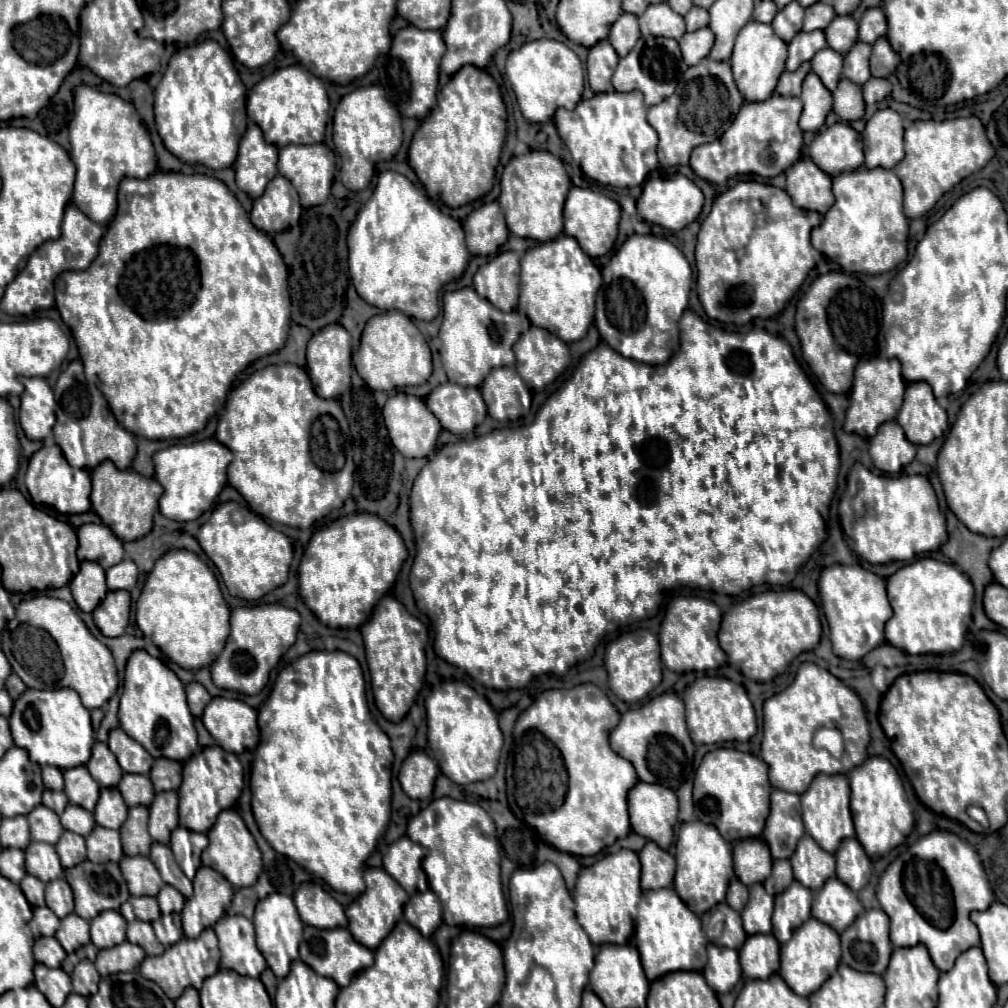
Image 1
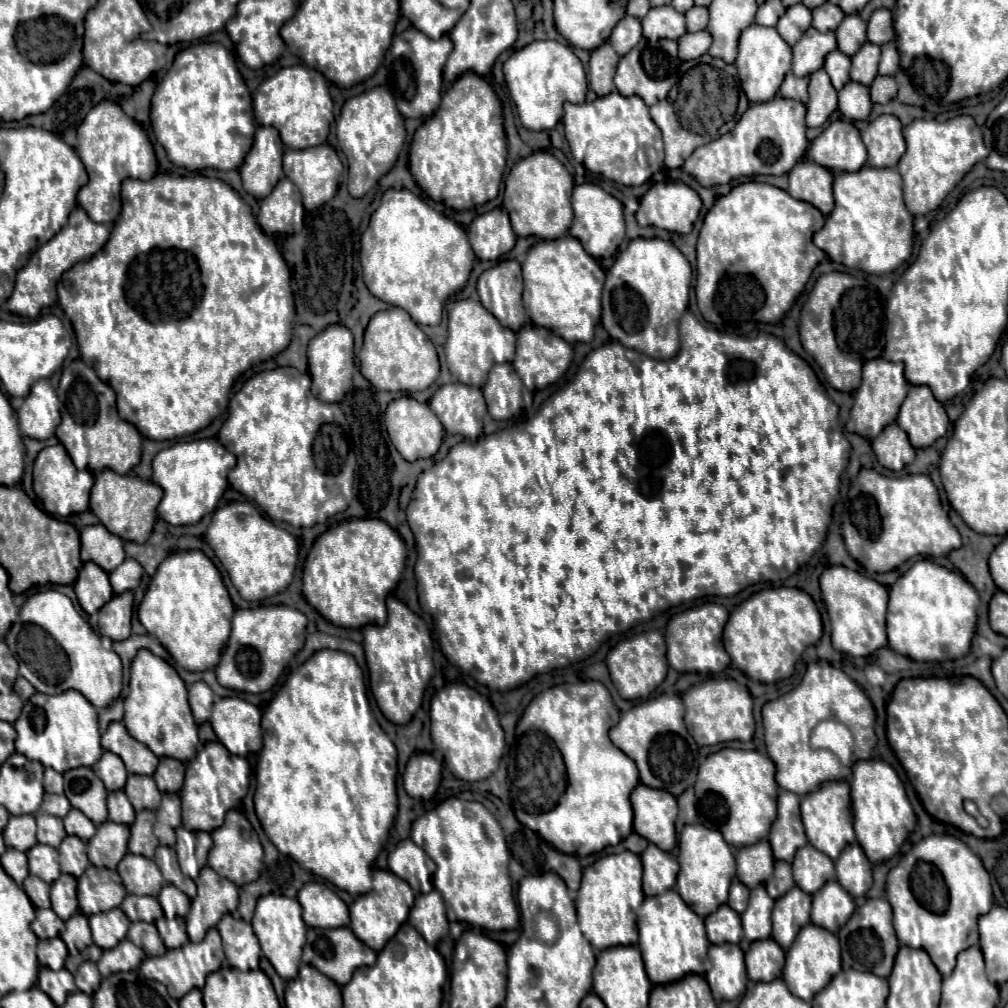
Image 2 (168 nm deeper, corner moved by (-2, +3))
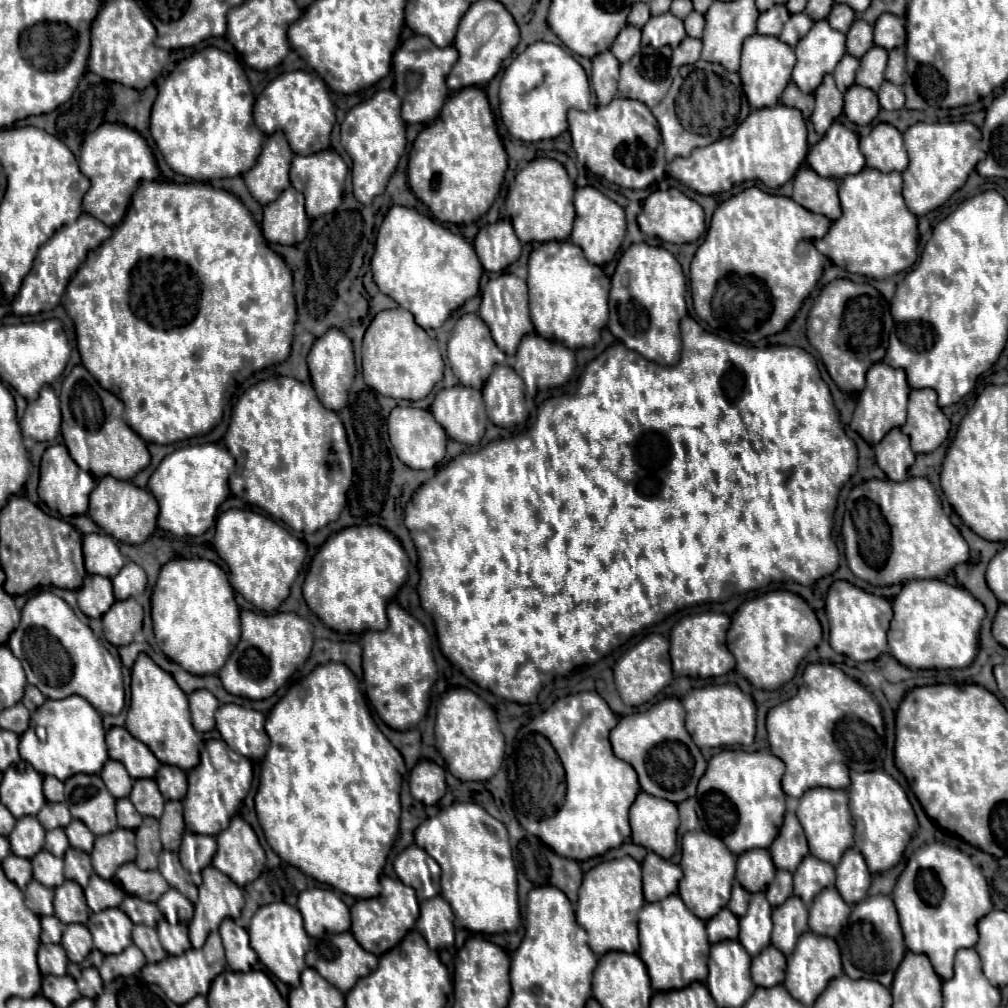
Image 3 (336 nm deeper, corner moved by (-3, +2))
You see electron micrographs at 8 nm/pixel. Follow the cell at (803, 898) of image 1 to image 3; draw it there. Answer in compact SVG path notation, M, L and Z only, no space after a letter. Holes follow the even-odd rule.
M791 896L781 906L773 908L773 934L771 944L781 948L785 956L793 952L797 938L807 930L807 906L801 898Z

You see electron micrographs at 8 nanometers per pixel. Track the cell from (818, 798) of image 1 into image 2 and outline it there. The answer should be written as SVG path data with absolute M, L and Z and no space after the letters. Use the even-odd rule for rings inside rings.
M828 781L822 783L816 791L802 797L802 821L806 827L808 841L818 849L824 851L832 861L838 859L840 851L856 841L852 831L852 807L850 807L850 785L848 781Z

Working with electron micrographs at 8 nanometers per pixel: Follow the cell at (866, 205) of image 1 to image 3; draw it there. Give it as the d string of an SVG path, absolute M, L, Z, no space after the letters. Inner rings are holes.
M863 168L859 174L845 176L839 182L843 216L831 224L821 240L815 240L817 250L839 268L877 280L911 268L917 260L917 218L905 206L901 188L899 172L885 174L875 168Z

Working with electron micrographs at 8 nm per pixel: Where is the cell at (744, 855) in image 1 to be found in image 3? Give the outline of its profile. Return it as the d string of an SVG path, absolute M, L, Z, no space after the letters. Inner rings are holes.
M749 850L737 860L737 882L747 892L763 892L775 876L775 866L767 850Z

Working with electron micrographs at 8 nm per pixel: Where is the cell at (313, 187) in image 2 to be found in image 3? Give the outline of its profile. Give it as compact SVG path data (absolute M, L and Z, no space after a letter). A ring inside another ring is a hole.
M323 150L311 156L295 156L289 172L293 188L297 188L305 196L305 210L309 218L317 218L333 212L343 198L343 184L347 178L347 164L333 150Z

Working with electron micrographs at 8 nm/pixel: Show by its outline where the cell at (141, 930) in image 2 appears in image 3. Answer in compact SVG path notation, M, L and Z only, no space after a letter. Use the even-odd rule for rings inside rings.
M137 924L133 928L133 942L137 944L137 948L141 948L141 952L145 952L147 962L157 962L167 956L167 952L163 950L163 946L159 942L155 928L149 928L145 924Z

